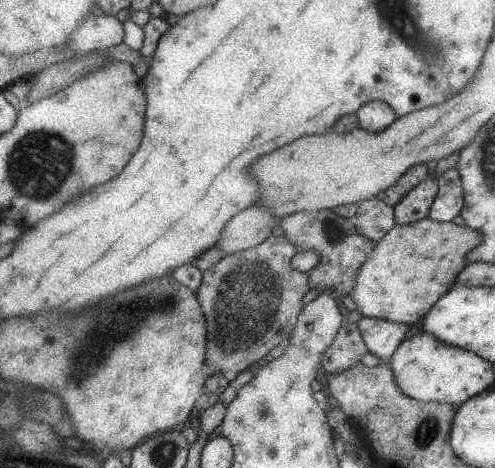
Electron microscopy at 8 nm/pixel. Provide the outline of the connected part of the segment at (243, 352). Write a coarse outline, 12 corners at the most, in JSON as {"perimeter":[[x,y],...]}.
{"perimeter":[[286,236],[204,272],[206,374],[284,345],[308,274]]}

